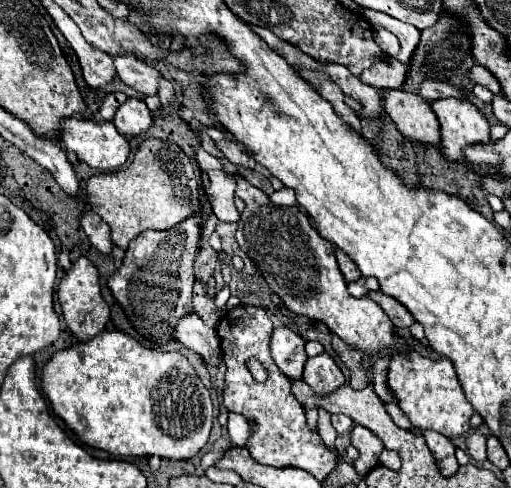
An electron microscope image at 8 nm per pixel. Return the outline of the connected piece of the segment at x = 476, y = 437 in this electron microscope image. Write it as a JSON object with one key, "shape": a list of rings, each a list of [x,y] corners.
{"shape":[[[471,430],[469,436],[465,438],[469,456],[471,456],[477,464],[481,464],[483,460],[487,460],[487,454],[485,454],[485,442],[487,442],[487,438],[485,438],[479,430]]]}

